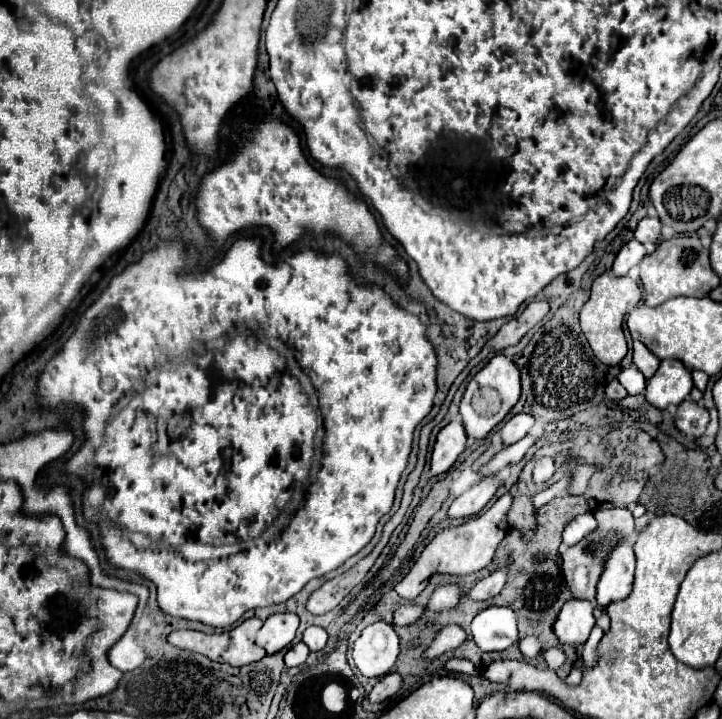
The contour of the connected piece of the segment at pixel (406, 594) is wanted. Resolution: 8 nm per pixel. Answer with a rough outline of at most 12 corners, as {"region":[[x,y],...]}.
{"region":[[511,494],[443,528],[395,586],[413,600],[435,574],[483,570],[509,529]]}

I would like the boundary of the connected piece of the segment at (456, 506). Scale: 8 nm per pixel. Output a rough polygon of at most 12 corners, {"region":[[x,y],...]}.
{"region":[[481,478],[453,500],[449,516],[477,514],[495,496],[505,478]]}

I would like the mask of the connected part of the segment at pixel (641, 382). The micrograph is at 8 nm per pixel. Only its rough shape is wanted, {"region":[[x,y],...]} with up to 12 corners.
{"region":[[635,366],[619,374],[629,394],[645,390],[645,376]]}

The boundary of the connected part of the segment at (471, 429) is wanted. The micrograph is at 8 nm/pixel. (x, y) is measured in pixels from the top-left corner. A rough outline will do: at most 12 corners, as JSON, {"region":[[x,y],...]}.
{"region":[[493,356],[461,400],[467,436],[485,438],[517,404],[513,358]]}

